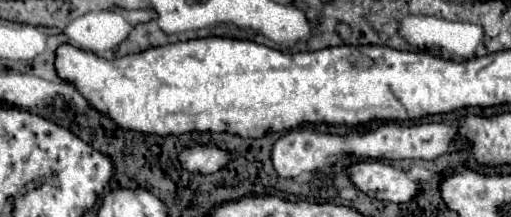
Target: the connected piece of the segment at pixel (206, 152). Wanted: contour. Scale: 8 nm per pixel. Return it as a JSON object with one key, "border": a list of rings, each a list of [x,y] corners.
{"border":[[[209,145],[191,147],[179,155],[183,169],[187,169],[191,173],[215,173],[223,165],[227,165],[229,159],[231,159],[231,155],[227,151],[221,151],[221,149],[209,147]]]}

